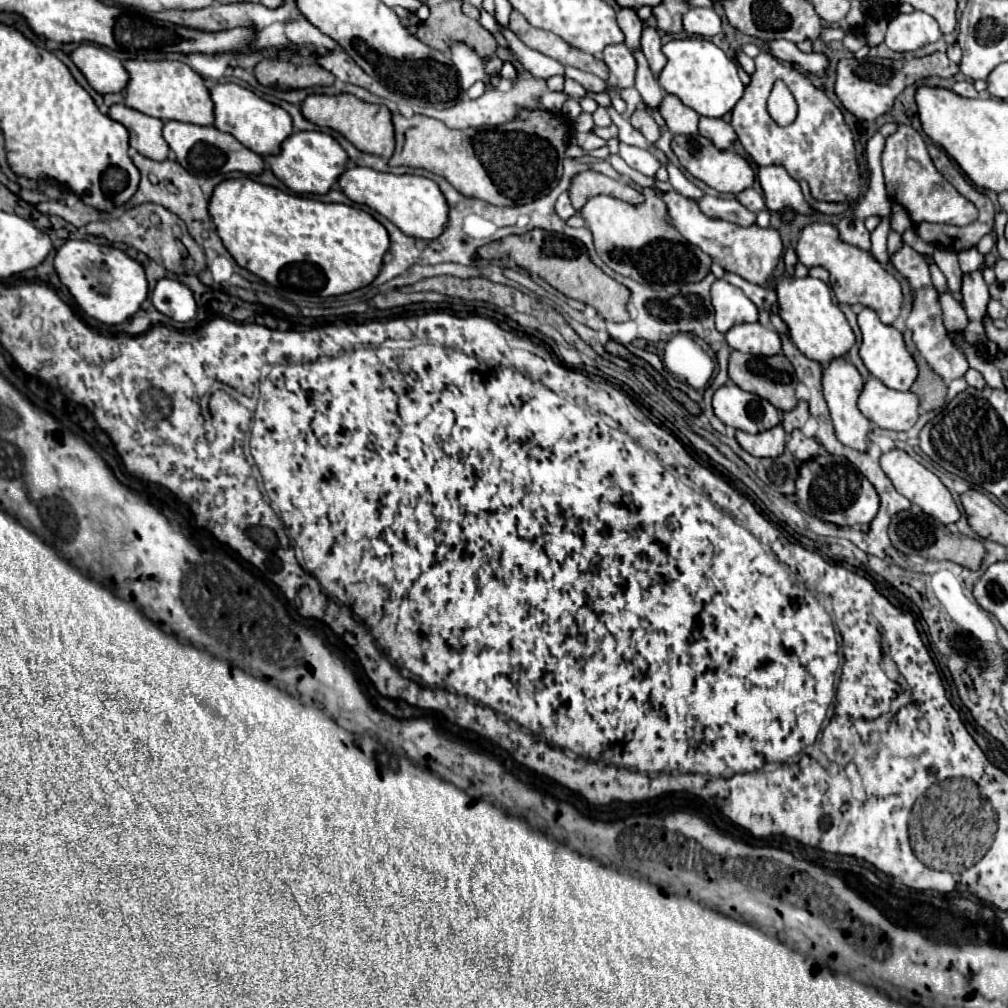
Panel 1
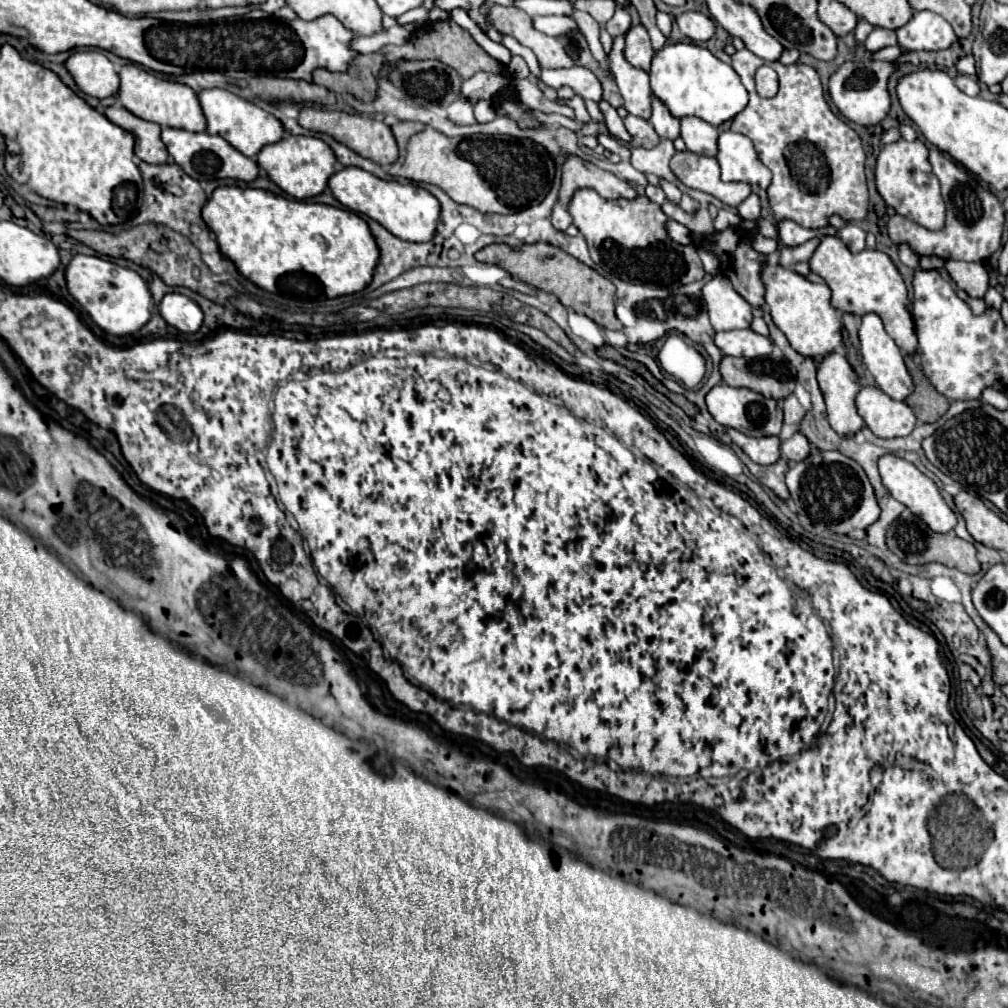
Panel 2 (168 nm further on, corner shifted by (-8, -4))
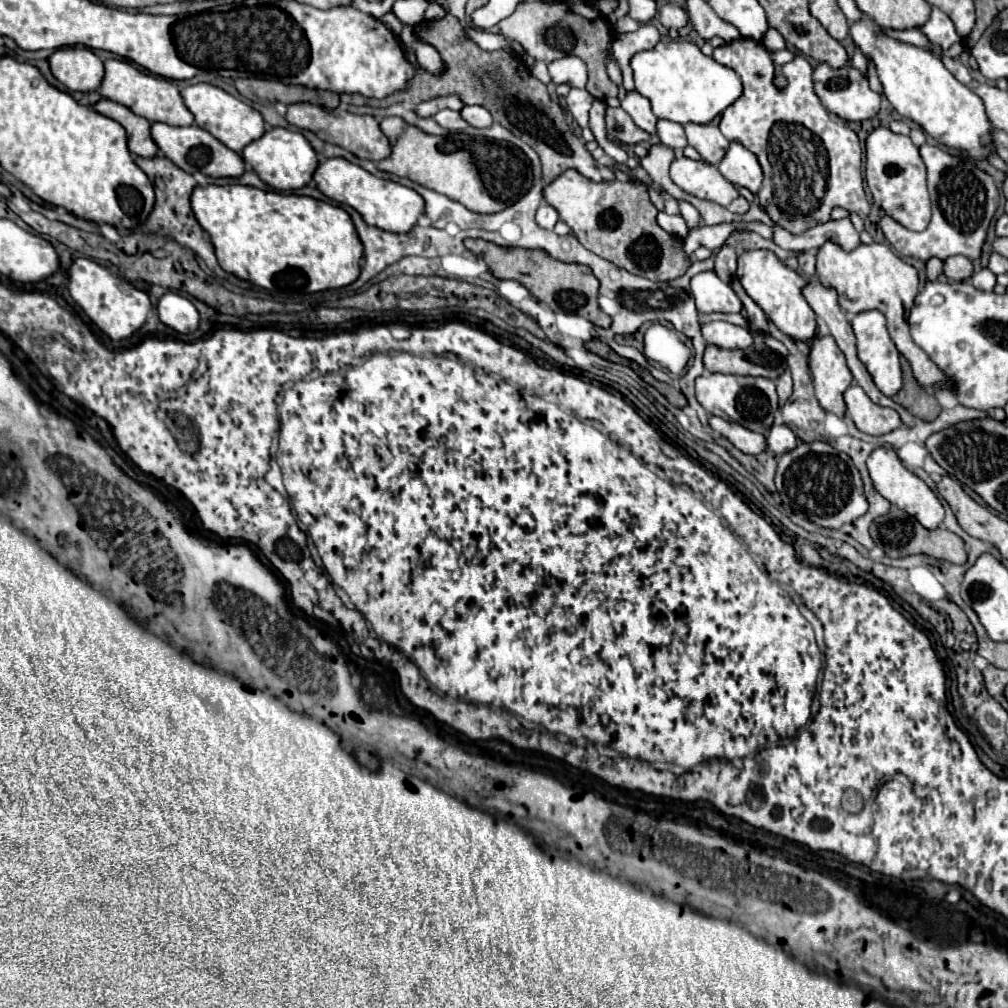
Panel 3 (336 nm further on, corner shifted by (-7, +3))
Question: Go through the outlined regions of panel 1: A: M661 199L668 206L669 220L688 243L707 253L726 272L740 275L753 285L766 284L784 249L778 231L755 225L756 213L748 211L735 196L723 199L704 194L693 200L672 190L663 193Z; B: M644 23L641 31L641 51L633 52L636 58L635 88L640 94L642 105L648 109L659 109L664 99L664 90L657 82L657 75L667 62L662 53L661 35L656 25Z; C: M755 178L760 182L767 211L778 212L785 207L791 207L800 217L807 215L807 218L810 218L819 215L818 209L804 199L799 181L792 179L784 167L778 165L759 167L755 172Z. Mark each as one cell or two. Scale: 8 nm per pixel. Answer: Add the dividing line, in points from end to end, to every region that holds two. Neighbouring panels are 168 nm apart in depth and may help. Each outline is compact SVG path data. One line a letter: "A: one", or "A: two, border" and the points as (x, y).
A: two, border (695, 200), (697, 206), (709, 218), (719, 218), (741, 226), (754, 225)
B: two, border (642, 51), (649, 69), (656, 76)
C: one

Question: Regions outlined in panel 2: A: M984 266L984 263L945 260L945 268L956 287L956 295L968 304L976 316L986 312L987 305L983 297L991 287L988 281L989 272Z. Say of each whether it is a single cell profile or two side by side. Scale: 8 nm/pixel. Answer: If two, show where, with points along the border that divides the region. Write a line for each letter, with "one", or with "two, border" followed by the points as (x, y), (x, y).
A: two, border (956, 287), (965, 290), (974, 298), (983, 298)

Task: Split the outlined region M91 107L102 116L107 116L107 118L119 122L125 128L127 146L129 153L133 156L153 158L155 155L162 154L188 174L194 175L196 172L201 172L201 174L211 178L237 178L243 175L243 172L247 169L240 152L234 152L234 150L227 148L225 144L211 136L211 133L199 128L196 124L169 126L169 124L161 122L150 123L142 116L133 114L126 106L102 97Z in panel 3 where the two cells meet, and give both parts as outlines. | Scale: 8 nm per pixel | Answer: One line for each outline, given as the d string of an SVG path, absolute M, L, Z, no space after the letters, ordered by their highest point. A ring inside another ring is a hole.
M102 97L91 107L102 116L119 122L125 128L127 146L131 155L153 158L159 154L157 145L151 139L151 123L148 120L133 114L126 106Z
M154 122L151 123L150 132L151 139L157 145L159 154L167 157L188 174L194 175L196 172L201 172L211 178L237 178L243 175L247 169L240 152L234 152L234 150L227 148L225 144L211 136L211 133L199 128L196 124L169 126L169 124Z

